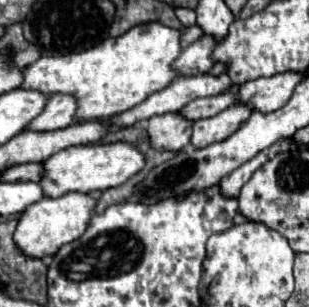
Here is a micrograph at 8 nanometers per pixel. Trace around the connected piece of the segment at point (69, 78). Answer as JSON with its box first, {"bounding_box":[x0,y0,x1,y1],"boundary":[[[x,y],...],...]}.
{"bounding_box":[23,22,183,120],"boundary":[[[147,22],[133,26],[117,38],[107,38],[91,50],[43,56],[35,64],[23,70],[23,88],[39,90],[45,94],[65,92],[77,98],[77,120],[101,120],[121,114],[141,104],[153,92],[163,90],[177,78],[173,62],[183,52],[181,30],[163,26],[159,22]]]}

